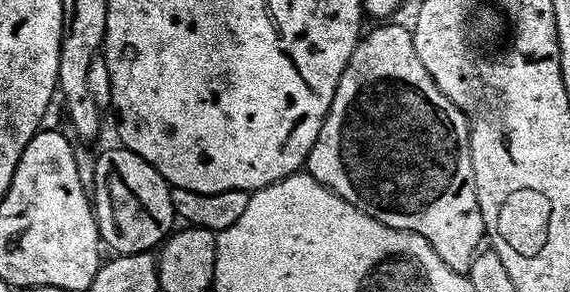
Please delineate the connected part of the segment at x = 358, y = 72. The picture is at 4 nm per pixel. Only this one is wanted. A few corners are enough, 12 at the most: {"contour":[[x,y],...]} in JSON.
{"contour":[[375,25],[305,171],[466,273],[471,126]]}

